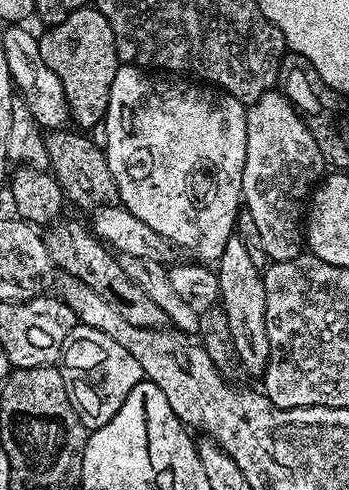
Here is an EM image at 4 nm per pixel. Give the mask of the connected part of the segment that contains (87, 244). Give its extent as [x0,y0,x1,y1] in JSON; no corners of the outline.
[41,217,167,328]

